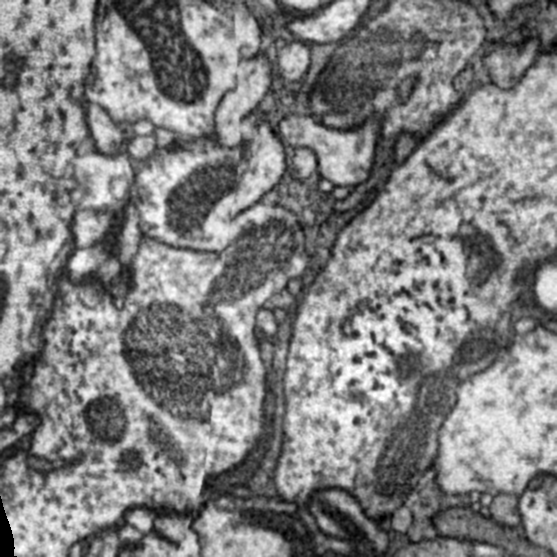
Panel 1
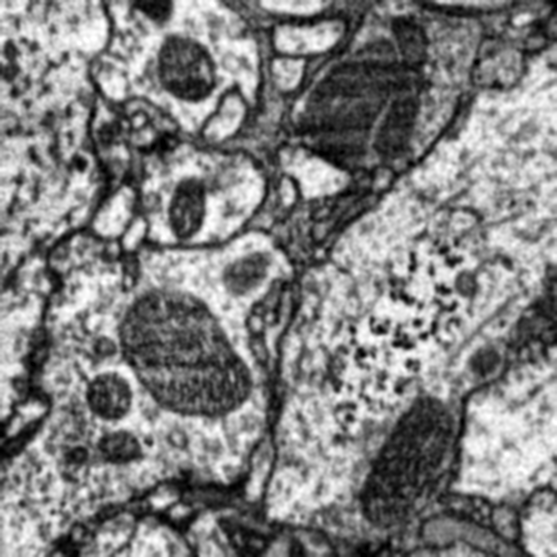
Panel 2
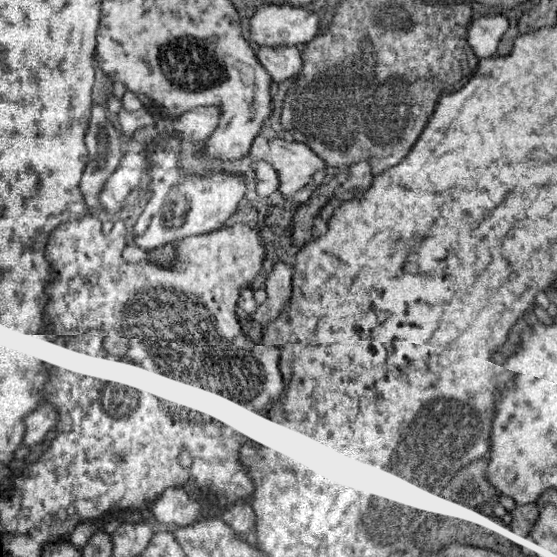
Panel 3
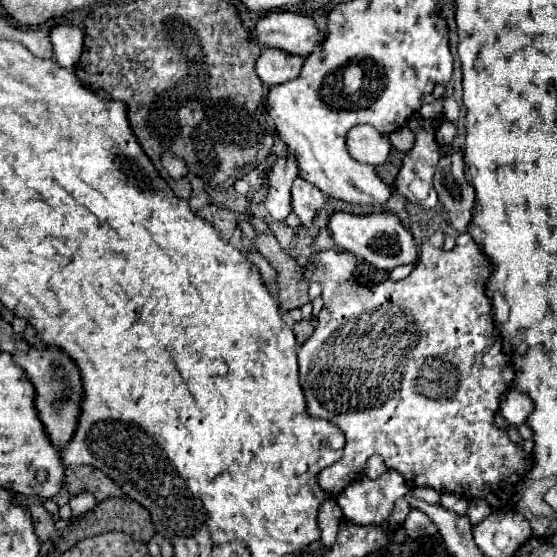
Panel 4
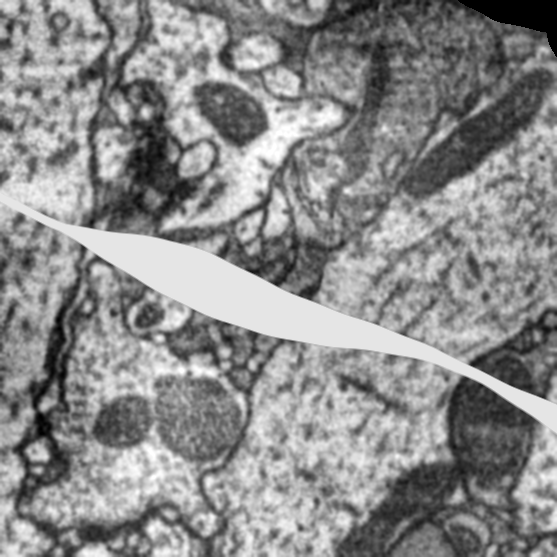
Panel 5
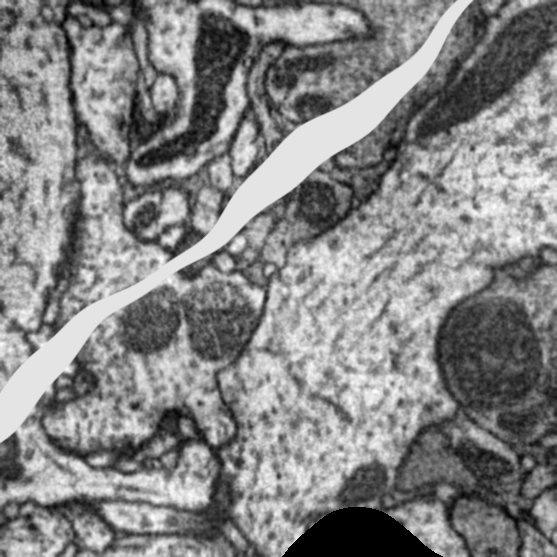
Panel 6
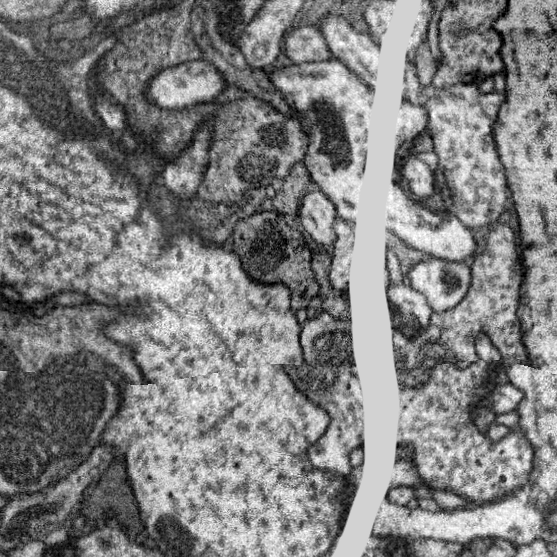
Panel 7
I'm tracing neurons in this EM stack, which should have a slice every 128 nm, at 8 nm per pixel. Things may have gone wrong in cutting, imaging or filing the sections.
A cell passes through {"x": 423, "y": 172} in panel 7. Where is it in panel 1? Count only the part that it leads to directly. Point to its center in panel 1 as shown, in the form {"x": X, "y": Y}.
{"x": 245, "y": 85}

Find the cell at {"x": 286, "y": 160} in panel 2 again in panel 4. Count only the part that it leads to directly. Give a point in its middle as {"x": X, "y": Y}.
{"x": 278, "y": 204}

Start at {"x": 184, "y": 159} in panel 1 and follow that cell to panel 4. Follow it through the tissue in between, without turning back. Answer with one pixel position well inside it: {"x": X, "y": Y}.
{"x": 378, "y": 240}

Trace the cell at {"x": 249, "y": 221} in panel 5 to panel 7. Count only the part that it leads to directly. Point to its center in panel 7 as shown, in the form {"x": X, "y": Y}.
{"x": 342, "y": 275}

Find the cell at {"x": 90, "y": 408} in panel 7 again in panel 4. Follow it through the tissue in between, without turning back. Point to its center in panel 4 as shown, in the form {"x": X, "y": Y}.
{"x": 57, "y": 383}

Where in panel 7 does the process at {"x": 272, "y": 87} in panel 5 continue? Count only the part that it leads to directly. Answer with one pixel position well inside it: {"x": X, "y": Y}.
{"x": 304, "y": 45}

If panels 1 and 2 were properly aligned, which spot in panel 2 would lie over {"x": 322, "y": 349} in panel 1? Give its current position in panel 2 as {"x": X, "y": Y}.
{"x": 320, "y": 362}

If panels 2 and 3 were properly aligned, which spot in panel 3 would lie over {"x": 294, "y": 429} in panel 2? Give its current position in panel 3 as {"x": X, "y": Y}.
{"x": 309, "y": 420}

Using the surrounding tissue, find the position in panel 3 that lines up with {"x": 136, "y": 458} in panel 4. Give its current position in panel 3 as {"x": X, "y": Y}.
{"x": 434, "y": 451}

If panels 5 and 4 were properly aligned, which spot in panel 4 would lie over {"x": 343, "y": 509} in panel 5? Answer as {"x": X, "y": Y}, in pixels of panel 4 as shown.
{"x": 210, "y": 484}

